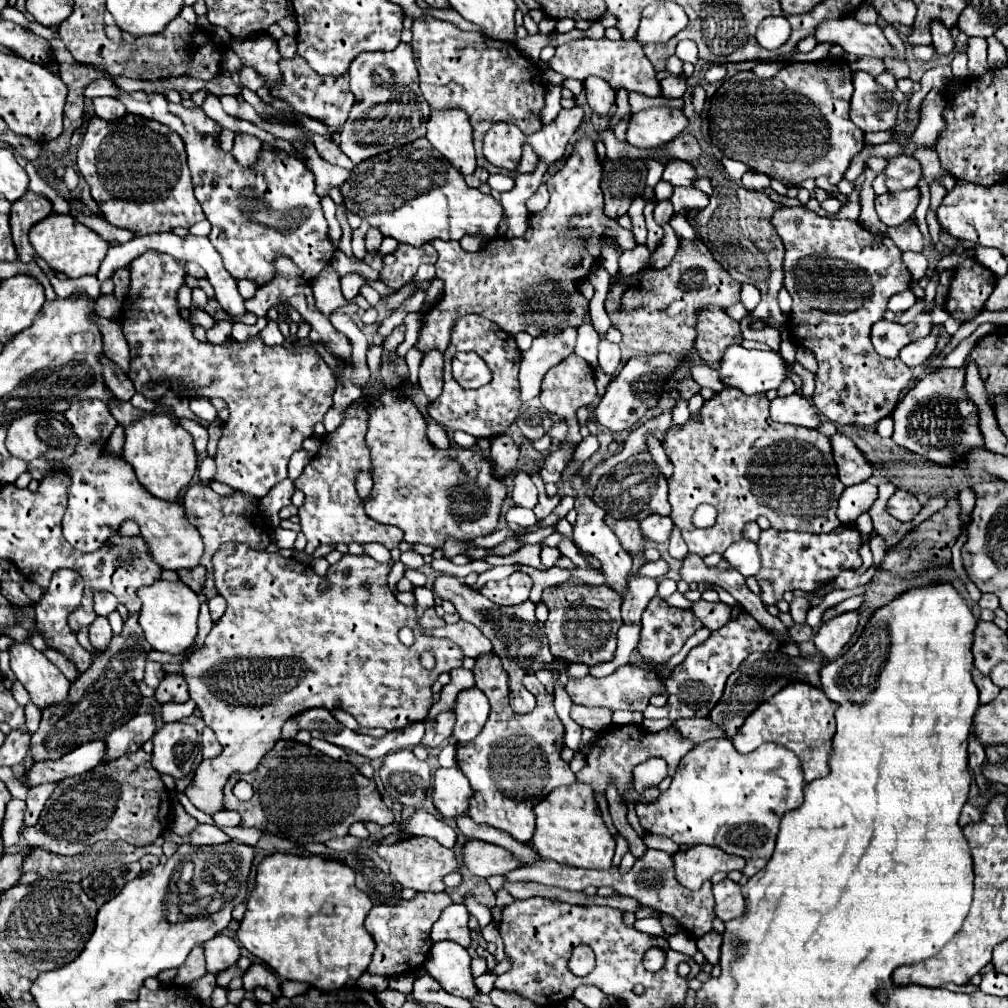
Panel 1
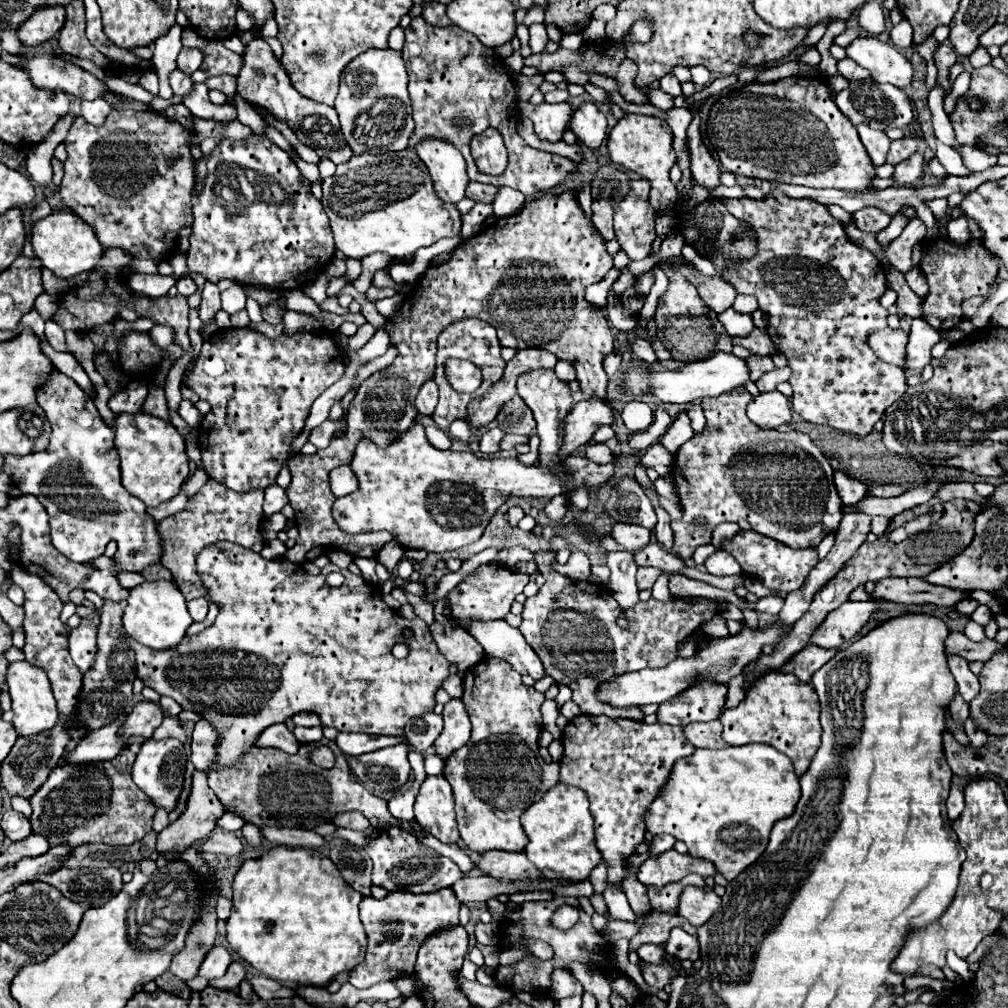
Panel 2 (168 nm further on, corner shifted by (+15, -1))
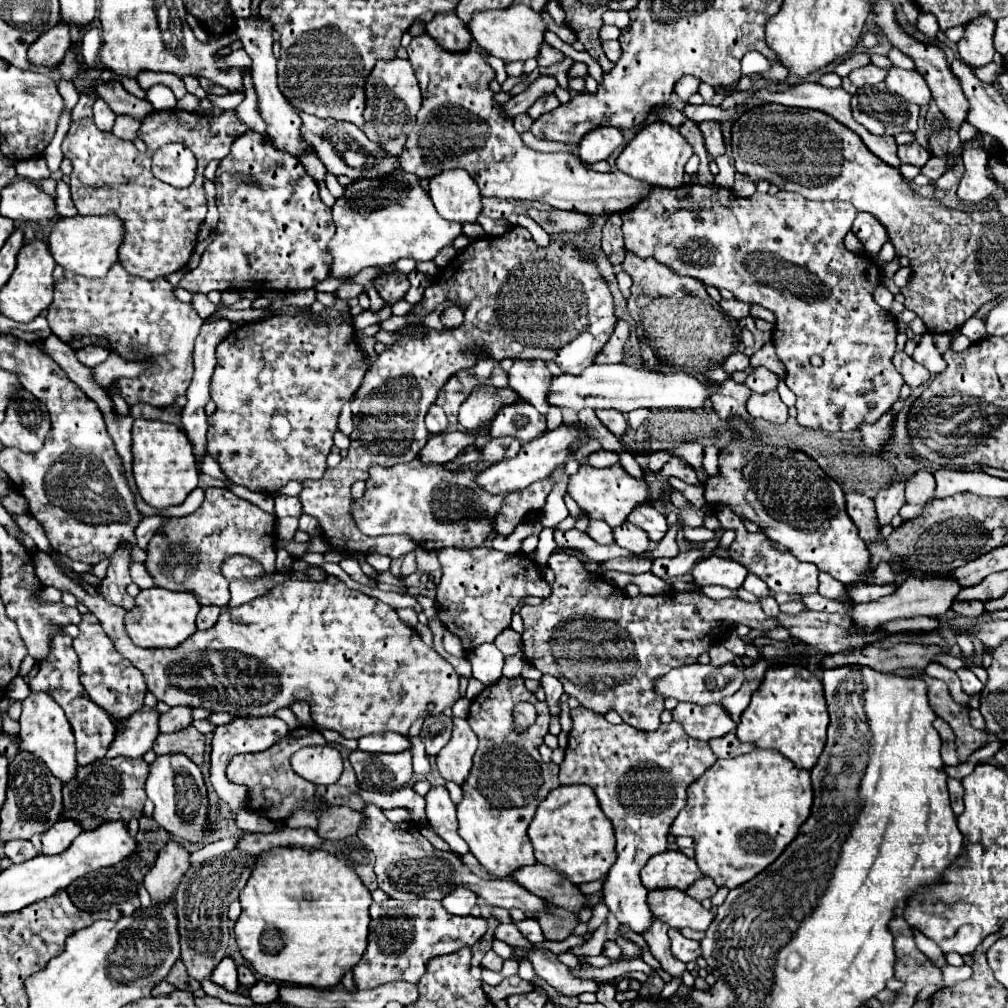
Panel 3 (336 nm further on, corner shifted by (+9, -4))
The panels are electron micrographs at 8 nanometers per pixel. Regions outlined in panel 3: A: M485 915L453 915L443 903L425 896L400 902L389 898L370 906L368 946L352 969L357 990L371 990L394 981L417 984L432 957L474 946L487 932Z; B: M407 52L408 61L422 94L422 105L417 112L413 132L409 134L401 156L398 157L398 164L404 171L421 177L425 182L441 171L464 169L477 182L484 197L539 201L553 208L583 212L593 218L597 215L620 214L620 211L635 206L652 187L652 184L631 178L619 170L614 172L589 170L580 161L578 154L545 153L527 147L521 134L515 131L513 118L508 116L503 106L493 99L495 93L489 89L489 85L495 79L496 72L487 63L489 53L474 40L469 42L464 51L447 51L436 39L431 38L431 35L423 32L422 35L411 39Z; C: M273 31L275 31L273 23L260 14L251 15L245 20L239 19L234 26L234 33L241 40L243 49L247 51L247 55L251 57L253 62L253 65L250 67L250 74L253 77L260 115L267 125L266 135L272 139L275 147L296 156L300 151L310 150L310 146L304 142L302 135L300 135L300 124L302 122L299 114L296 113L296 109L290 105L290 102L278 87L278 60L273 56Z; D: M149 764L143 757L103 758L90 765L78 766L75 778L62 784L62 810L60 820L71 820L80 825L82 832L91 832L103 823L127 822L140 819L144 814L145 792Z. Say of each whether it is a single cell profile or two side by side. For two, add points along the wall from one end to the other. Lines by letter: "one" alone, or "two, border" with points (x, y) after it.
A: one
B: one
C: one
D: one

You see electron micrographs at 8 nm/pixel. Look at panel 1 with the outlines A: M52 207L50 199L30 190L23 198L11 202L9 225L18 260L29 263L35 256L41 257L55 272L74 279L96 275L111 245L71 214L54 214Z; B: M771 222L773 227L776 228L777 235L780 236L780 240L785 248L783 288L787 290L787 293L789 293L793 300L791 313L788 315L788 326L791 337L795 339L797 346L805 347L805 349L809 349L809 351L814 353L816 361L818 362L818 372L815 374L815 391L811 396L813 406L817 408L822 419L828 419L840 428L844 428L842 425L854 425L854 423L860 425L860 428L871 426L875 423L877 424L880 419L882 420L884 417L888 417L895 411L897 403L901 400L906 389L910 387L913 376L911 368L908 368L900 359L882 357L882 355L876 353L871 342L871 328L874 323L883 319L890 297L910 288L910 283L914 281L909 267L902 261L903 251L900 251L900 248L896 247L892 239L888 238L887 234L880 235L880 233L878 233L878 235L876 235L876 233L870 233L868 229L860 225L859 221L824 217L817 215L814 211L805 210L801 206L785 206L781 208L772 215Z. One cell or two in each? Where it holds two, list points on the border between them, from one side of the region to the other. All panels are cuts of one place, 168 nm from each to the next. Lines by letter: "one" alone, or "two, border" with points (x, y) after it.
A: two, border (53, 214), (36, 222), (27, 233), (29, 243), (36, 255)
B: one

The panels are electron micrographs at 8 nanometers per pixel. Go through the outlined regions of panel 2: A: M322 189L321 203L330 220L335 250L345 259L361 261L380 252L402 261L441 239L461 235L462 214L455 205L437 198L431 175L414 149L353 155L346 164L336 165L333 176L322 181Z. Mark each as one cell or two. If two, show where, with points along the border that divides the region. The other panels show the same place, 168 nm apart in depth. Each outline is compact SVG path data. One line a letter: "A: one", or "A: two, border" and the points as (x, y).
A: one

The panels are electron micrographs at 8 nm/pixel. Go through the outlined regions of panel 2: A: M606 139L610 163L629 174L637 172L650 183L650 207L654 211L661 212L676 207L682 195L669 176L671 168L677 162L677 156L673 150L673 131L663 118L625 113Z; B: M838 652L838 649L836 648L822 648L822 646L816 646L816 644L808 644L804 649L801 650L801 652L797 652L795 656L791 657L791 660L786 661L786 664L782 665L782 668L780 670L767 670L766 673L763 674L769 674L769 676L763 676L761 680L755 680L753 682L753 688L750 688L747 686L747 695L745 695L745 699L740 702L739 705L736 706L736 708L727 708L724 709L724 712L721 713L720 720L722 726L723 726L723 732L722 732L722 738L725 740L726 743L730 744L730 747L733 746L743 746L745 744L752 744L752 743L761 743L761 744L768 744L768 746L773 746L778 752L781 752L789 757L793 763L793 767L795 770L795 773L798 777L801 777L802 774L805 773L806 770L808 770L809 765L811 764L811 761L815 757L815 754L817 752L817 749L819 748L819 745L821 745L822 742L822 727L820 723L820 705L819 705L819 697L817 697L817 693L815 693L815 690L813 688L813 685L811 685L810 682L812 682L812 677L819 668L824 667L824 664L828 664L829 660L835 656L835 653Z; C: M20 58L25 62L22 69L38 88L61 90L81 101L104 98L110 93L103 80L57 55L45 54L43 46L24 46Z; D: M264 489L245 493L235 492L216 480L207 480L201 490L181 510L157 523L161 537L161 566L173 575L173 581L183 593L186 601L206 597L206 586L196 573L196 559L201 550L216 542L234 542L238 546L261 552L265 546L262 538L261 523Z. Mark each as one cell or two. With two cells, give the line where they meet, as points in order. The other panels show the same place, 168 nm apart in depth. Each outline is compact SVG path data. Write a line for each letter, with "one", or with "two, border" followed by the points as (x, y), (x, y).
A: one
B: two, border (779, 670), (790, 672), (803, 682), (809, 683)
C: one
D: one

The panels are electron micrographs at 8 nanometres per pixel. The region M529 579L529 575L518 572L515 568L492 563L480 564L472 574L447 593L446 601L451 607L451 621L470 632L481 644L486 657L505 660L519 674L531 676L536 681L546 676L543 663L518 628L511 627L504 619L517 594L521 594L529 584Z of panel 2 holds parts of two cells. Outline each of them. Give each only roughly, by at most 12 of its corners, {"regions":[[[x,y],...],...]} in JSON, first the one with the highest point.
{"regions":[[[480,564],[447,593],[451,621],[504,619],[529,575]],[[505,619],[474,621],[468,632],[489,659],[505,660],[535,681],[539,656]]]}

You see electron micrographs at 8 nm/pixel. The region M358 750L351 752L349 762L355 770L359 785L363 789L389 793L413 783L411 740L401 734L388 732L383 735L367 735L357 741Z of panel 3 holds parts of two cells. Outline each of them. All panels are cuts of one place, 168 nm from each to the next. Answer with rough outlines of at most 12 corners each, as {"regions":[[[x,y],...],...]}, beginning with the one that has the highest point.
{"regions":[[[388,732],[367,735],[357,741],[368,753],[400,753],[411,740]],[[412,748],[355,750],[363,789],[389,793],[413,783]]]}

